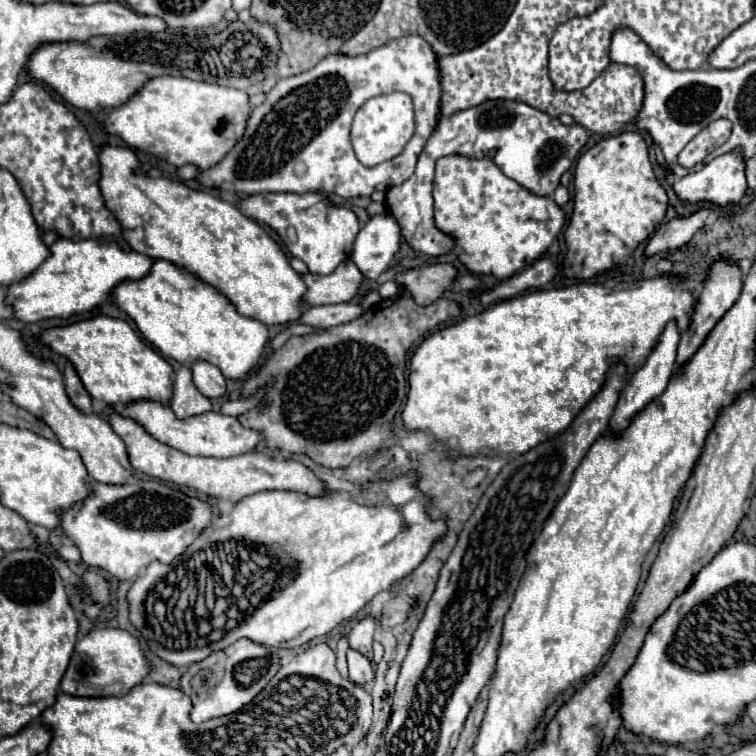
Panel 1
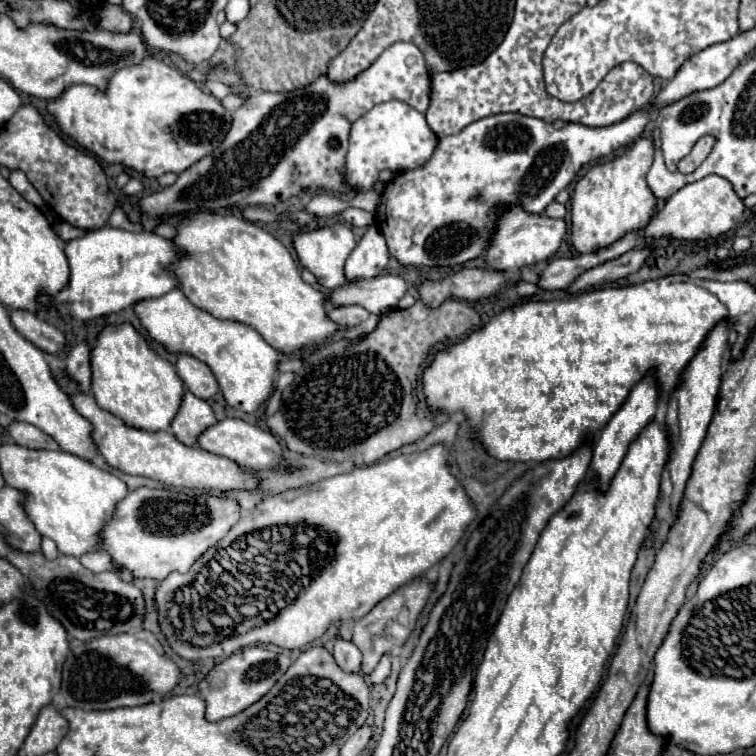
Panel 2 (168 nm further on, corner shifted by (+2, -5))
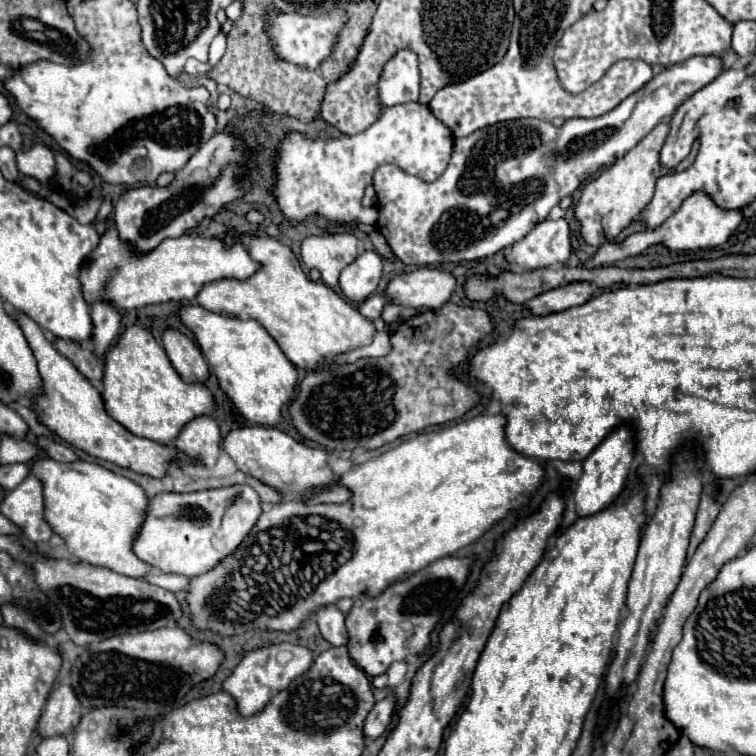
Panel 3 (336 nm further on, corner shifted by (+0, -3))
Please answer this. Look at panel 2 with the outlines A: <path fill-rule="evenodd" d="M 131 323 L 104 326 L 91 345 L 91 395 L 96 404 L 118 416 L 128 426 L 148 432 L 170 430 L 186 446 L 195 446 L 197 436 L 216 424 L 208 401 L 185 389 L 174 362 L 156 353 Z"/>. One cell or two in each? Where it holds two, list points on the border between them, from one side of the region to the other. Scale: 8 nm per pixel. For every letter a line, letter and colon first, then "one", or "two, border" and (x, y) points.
A: two, border (185, 389), (179, 408), (170, 422), (169, 429)

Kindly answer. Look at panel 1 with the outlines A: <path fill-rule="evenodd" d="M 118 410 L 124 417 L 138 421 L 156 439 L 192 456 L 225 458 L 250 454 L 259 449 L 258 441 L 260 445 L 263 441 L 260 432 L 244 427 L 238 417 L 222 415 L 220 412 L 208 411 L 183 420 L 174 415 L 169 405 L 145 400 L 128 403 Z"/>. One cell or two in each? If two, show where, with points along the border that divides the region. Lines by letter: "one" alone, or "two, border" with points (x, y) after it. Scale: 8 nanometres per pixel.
A: one

